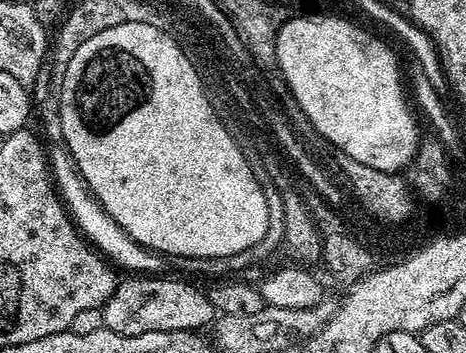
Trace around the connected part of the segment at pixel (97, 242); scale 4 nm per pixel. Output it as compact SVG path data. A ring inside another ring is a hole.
M54 105L54 109L44 109L38 114L39 121L42 121L45 133L48 135L52 145L48 147L48 159L51 163L52 176L55 180L55 186L59 192L59 196L66 205L71 218L79 228L79 232L103 256L112 260L117 266L121 265L128 269L130 273L156 273L164 261L163 256L146 249L145 246L139 245L138 241L132 240L121 233L121 229L115 226L109 217L103 216L101 210L97 209L94 202L87 198L87 195L82 191L82 186L76 180L75 168L71 166L71 158L67 156L69 148L65 145L63 139L63 123L60 120L60 106Z

